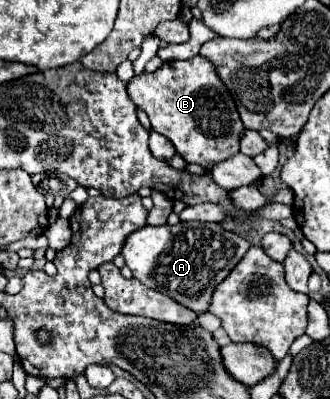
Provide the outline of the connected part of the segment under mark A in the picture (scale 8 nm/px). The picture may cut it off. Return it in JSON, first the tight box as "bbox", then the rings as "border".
{"bbox":[122,221,250,313],"border":[[[188,221],[184,225],[142,227],[128,235],[122,255],[142,285],[168,295],[196,313],[206,313],[210,309],[214,289],[230,275],[248,247],[250,243],[244,237],[222,229],[218,223]]]}

